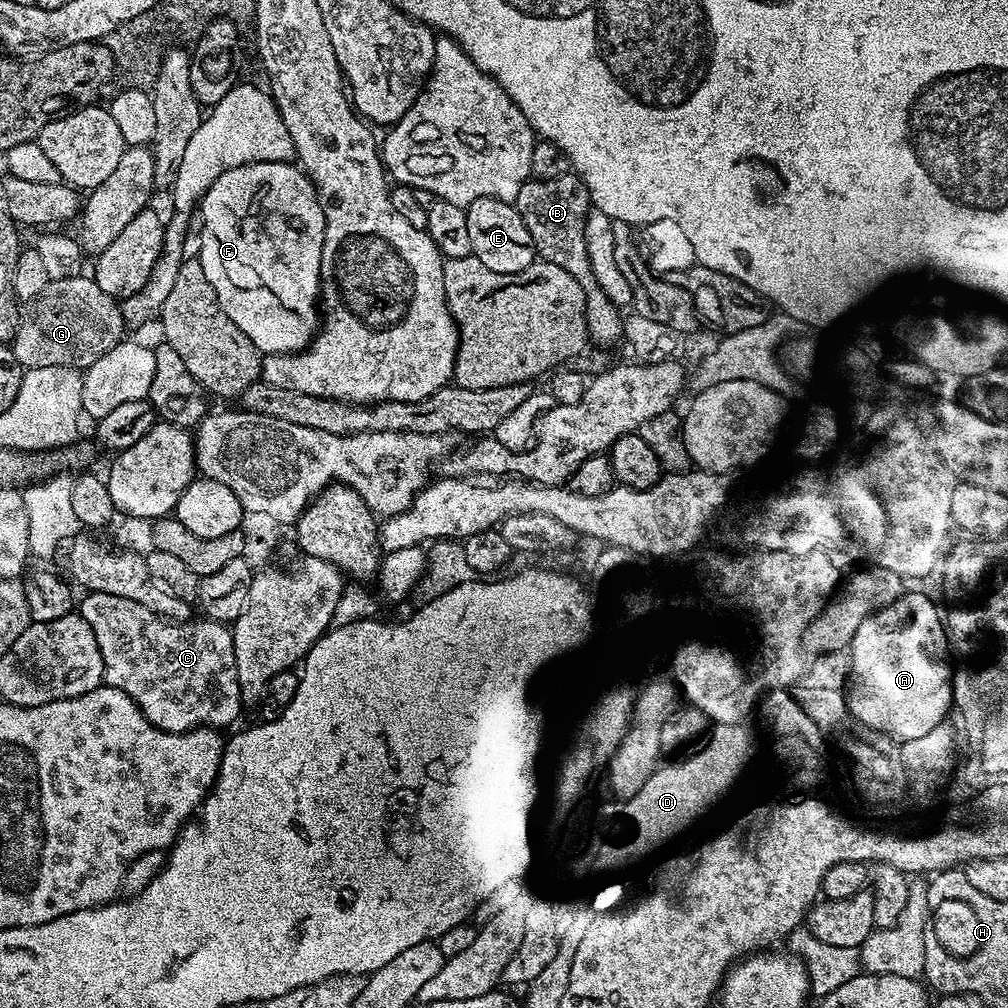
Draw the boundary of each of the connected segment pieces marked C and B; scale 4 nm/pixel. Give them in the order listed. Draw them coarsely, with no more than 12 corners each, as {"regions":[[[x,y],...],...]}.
{"regions":[[[89,592],[103,683],[155,728],[242,705],[229,625]],[[569,170],[514,201],[539,259],[584,291],[587,339],[622,334],[586,258],[588,191]]]}

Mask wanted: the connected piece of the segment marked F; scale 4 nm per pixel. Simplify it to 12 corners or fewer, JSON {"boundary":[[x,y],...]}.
{"boundary":[[295,163],[226,170],[198,259],[260,354],[318,331],[324,215]]}

